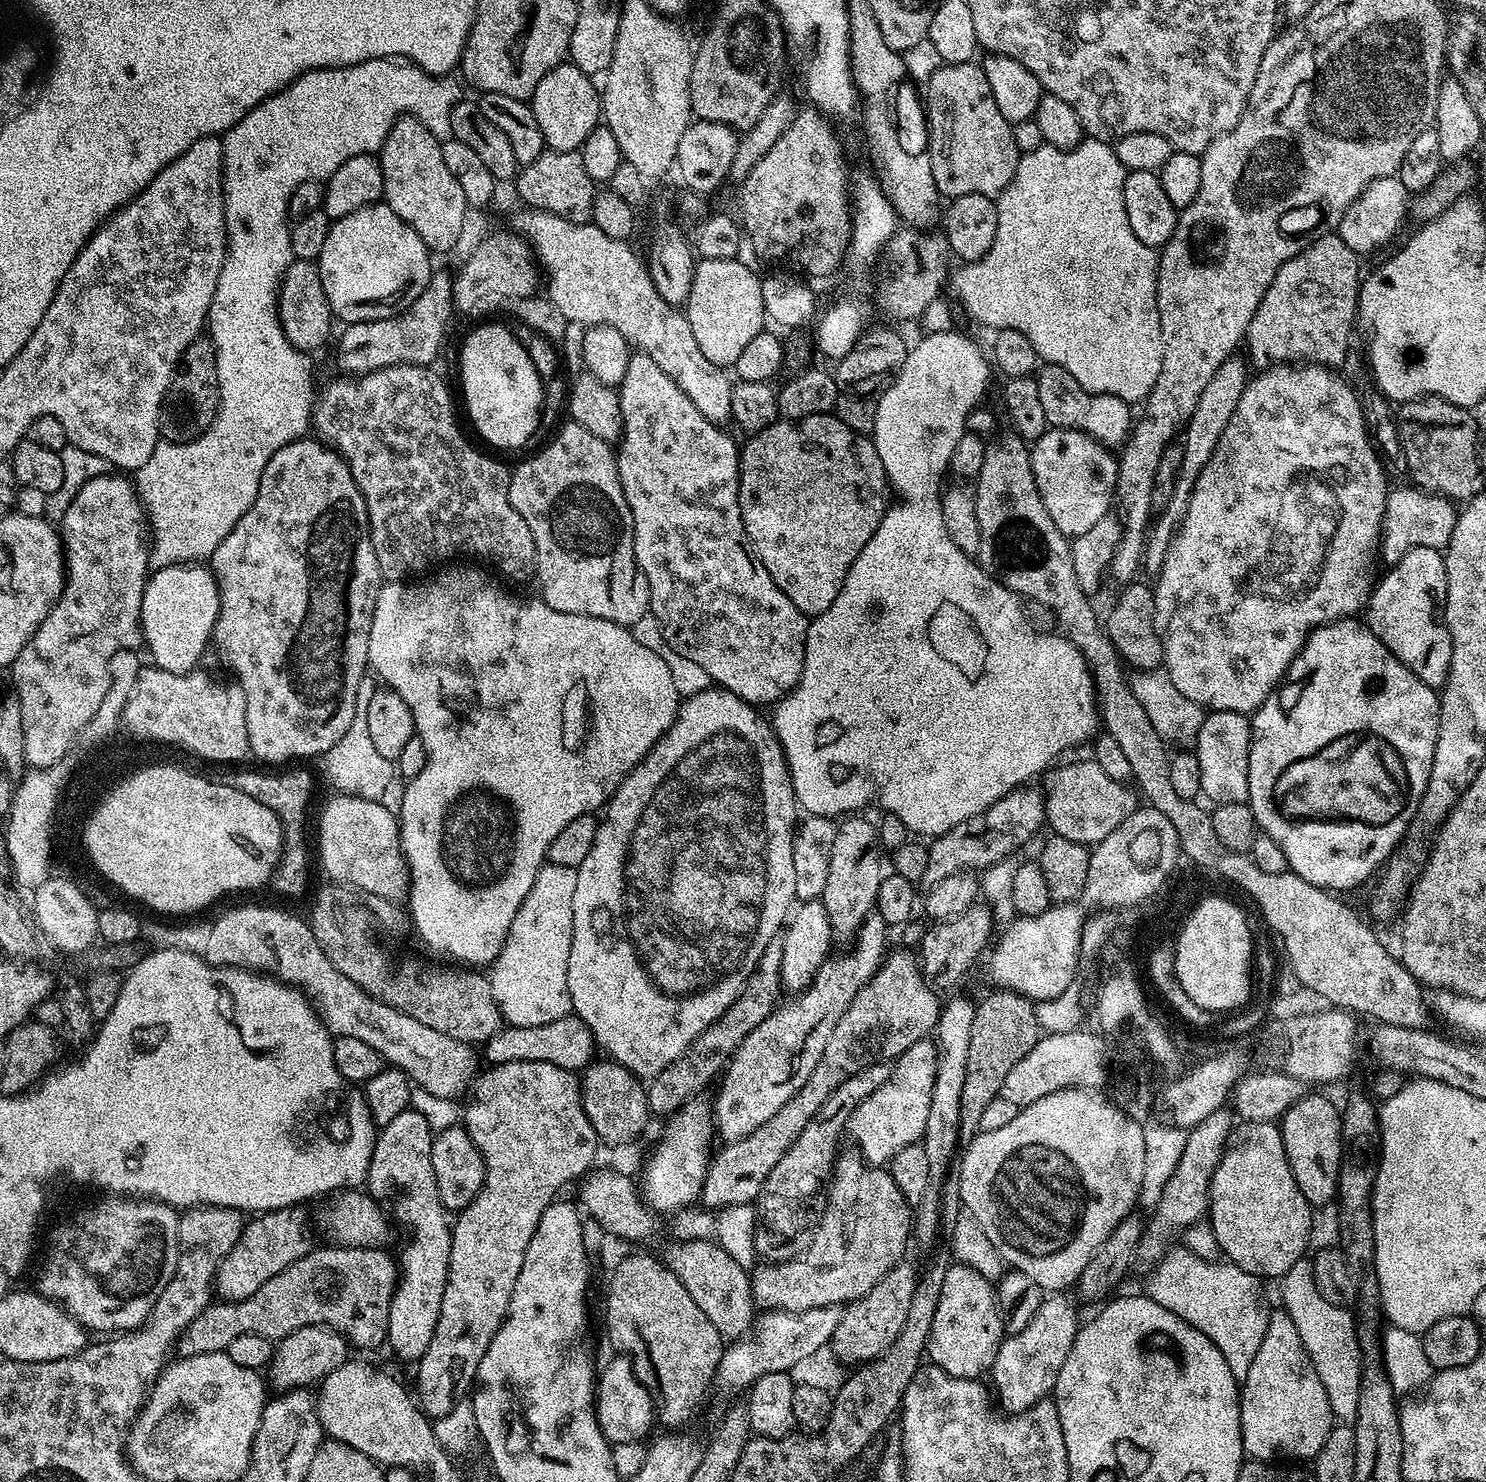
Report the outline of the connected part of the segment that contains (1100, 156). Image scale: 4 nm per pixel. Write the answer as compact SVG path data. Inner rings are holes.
M1085 138L1080 141L1080 145L1076 148L1068 150L1058 150L1054 146L1044 143L1038 150L1030 150L1023 153L1018 162L1018 166L1014 170L1014 178L1003 190L999 196L995 197L996 209L998 210L998 234L994 234L994 246L990 246L990 250L982 258L970 260L959 265L960 269L955 269L954 275L950 280L950 288L956 291L956 296L960 299L962 307L968 311L968 316L972 320L977 320L980 324L985 324L991 330L999 330L1009 328L1010 330L1019 330L1020 333L1026 334L1026 338L1030 338L1030 346L1034 346L1037 357L1044 364L1057 364L1066 370L1070 370L1070 374L1074 374L1074 378L1078 378L1078 386L1082 386L1088 392L1097 392L1098 394L1110 394L1117 396L1129 402L1143 402L1148 399L1150 390L1154 386L1154 382L1158 382L1158 370L1162 370L1162 354L1164 347L1162 346L1162 330L1160 329L1160 319L1158 318L1158 302L1156 301L1156 271L1160 265L1157 249L1146 246L1146 242L1138 242L1138 238L1134 234L1134 230L1130 230L1130 218L1126 218L1126 206L1124 205L1124 177L1126 169L1122 166L1122 162L1118 162L1115 147L1111 143L1095 138Z

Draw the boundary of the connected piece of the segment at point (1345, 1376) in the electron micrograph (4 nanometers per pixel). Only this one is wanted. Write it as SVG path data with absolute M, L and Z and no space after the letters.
M1305 1258L1294 1262L1294 1266L1290 1266L1290 1270L1286 1270L1286 1274L1279 1277L1280 1300L1284 1303L1281 1305L1283 1311L1288 1312L1294 1321L1294 1327L1302 1337L1302 1346L1306 1346L1306 1354L1310 1354L1310 1362L1314 1362L1314 1370L1318 1370L1322 1386L1326 1386L1326 1398L1330 1398L1333 1417L1340 1422L1352 1422L1355 1421L1358 1410L1362 1367L1356 1320L1349 1309L1334 1306L1334 1302L1323 1296L1311 1270L1311 1259Z

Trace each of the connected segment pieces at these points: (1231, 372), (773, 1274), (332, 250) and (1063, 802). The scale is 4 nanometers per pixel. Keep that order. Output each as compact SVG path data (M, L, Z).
M1233 354L1228 357L1226 362L1222 362L1222 366L1218 366L1214 378L1210 378L1206 390L1202 390L1202 398L1198 398L1198 406L1194 406L1194 410L1188 416L1187 425L1182 432L1182 447L1184 449L1182 466L1176 475L1176 485L1172 491L1172 497L1166 507L1155 517L1146 536L1146 564L1147 567L1149 564L1152 570L1159 569L1160 565L1163 564L1168 547L1171 546L1177 535L1180 522L1184 518L1184 511L1188 509L1188 499L1193 486L1196 485L1198 474L1203 470L1213 452L1216 451L1216 443L1220 441L1226 426L1232 420L1232 415L1236 413L1238 402L1242 398L1244 388L1248 385L1250 379L1249 365L1243 359L1240 361L1238 357L1239 355Z
M855 1151L837 1155L834 1171L830 1176L828 1201L820 1216L820 1225L812 1232L808 1249L795 1260L764 1262L750 1272L753 1301L761 1309L781 1312L801 1312L815 1308L847 1306L865 1296L895 1264L905 1259L904 1251L910 1244L910 1233L914 1228L914 1212L908 1200L900 1193L894 1178L880 1166L866 1166Z
M383 202L367 204L362 210L354 210L354 214L346 214L342 218L331 221L326 234L326 242L322 246L322 254L318 261L322 290L326 290L326 302L330 302L330 310L337 321L344 320L345 325L371 320L385 320L387 316L395 316L398 312L412 305L424 293L426 286L434 275L432 268L433 253L390 210L390 206Z
M1091 758L1080 760L1077 764L1063 764L1056 766L1061 768L1053 767L1043 773L1044 811L1051 816L1052 824L1063 832L1062 838L1070 838L1070 842L1089 846L1101 844L1136 811L1137 793L1125 782L1114 782L1114 778L1109 778L1102 771L1102 766L1098 766Z

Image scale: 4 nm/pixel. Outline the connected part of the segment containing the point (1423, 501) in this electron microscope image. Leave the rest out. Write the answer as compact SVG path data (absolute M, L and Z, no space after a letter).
M1407 486L1408 488L1393 487L1388 494L1388 501L1384 507L1384 520L1380 523L1380 547L1378 556L1381 561L1385 560L1385 565L1397 564L1407 552L1415 548L1434 548L1443 550L1450 542L1450 534L1454 534L1458 508L1453 501L1444 496L1435 496L1432 492L1425 492L1423 488Z

